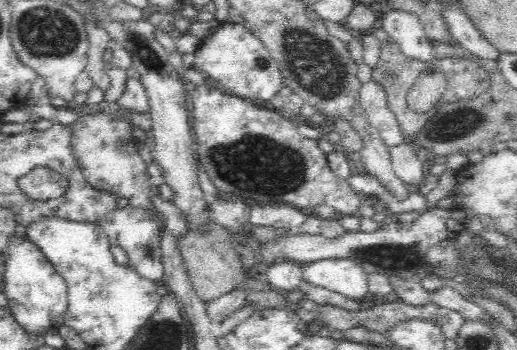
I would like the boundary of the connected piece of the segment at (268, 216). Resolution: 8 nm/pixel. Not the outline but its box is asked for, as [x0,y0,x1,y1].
[249,204,307,233]

